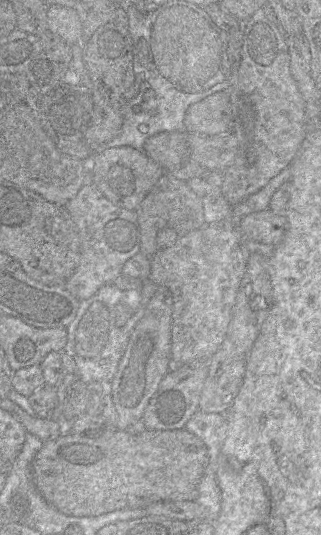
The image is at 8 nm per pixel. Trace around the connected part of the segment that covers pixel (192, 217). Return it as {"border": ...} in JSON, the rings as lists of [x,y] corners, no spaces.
{"border":[[[165,172],[152,190],[145,196],[135,210],[139,226],[140,252],[151,258],[158,250],[157,233],[163,228],[175,230],[179,236],[206,225],[203,200],[188,185],[172,174]]]}

